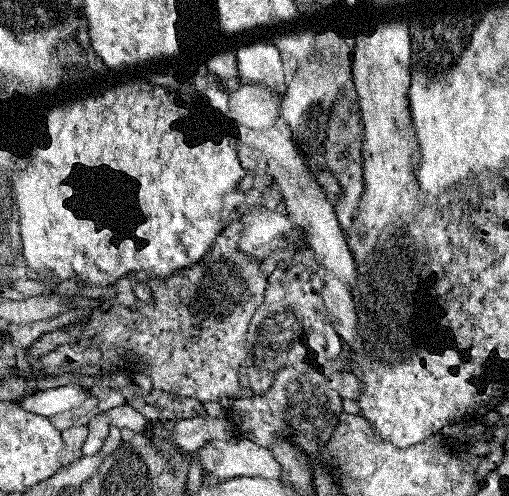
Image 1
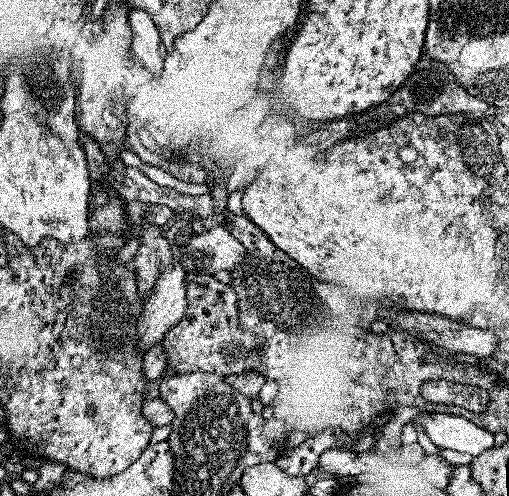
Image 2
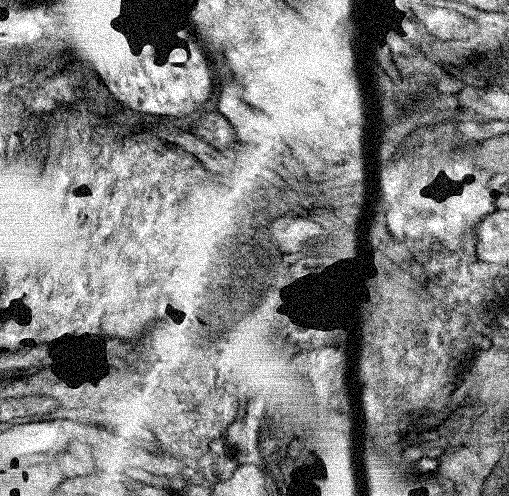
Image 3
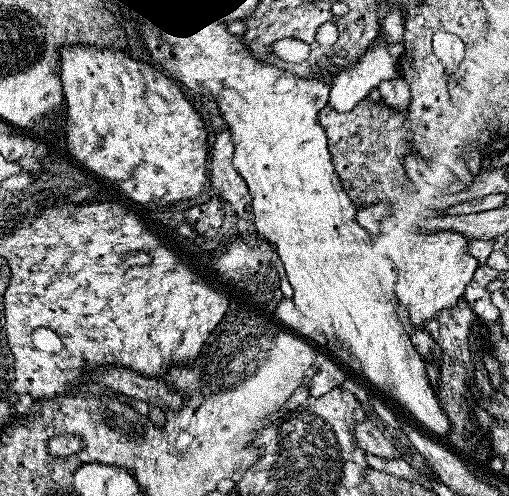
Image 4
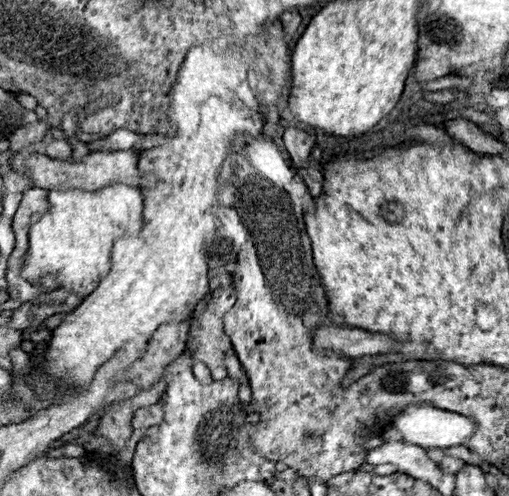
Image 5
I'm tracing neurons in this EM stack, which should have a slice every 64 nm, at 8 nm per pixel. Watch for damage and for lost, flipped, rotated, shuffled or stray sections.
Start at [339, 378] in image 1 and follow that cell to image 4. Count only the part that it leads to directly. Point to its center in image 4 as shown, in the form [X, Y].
[370, 438]

